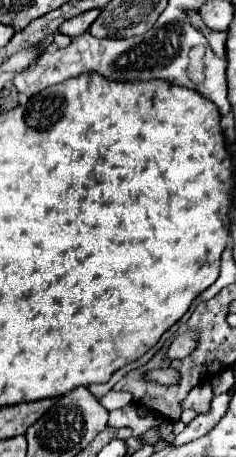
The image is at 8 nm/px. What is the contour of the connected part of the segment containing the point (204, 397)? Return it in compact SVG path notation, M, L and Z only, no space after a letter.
M206 382L204 386L197 385L191 389L187 399L185 399L185 401L181 404L181 408L182 410L193 408L196 412L198 412L198 414L207 413L210 409L212 398L212 387Z

